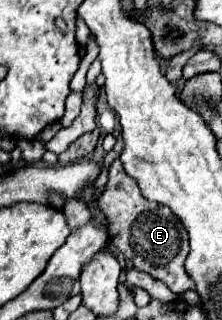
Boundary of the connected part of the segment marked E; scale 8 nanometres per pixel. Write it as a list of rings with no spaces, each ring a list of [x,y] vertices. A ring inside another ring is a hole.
[[[114,160],[108,168],[108,186],[100,196],[98,206],[108,218],[110,248],[106,248],[106,252],[112,248],[120,250],[128,264],[162,282],[180,276],[180,282],[164,282],[174,294],[182,294],[184,290],[194,288],[194,282],[184,270],[184,258],[188,254],[188,234],[184,226],[168,206],[150,202],[142,196],[138,182],[124,172],[120,160]]]

